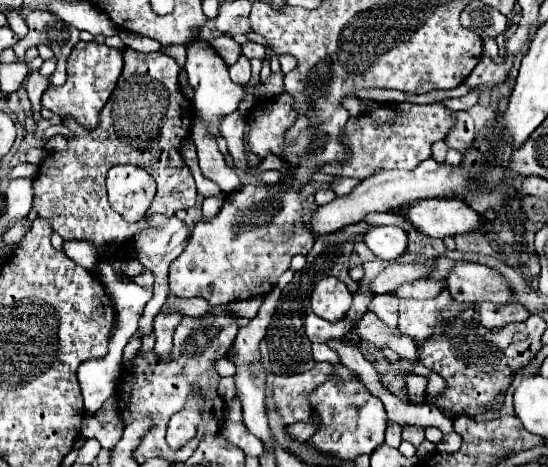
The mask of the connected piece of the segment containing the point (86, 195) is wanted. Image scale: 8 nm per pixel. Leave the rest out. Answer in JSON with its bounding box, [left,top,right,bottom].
[33,49,195,257]

